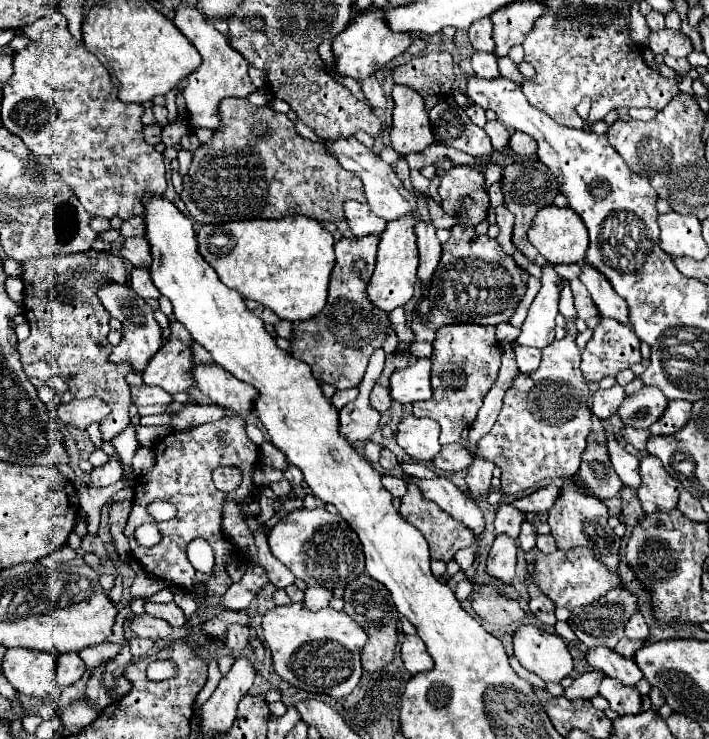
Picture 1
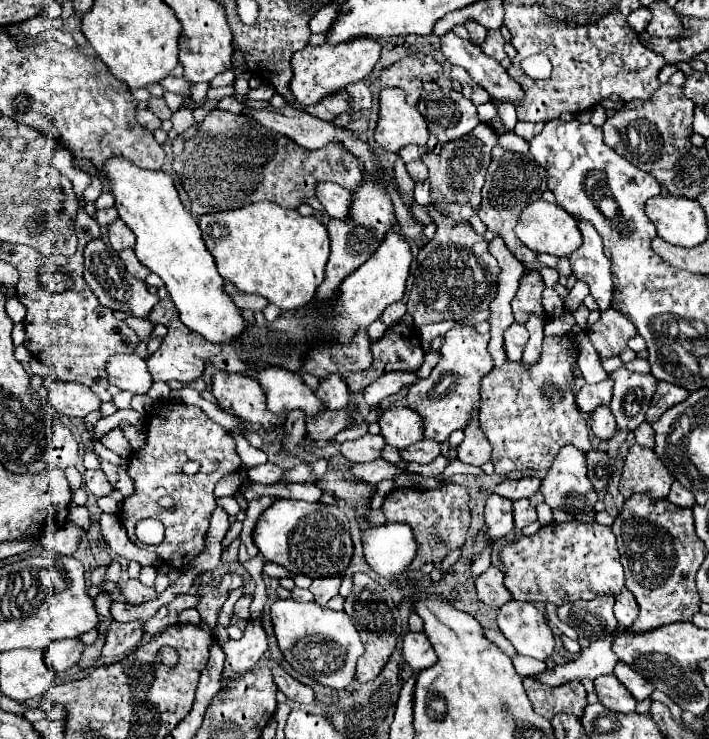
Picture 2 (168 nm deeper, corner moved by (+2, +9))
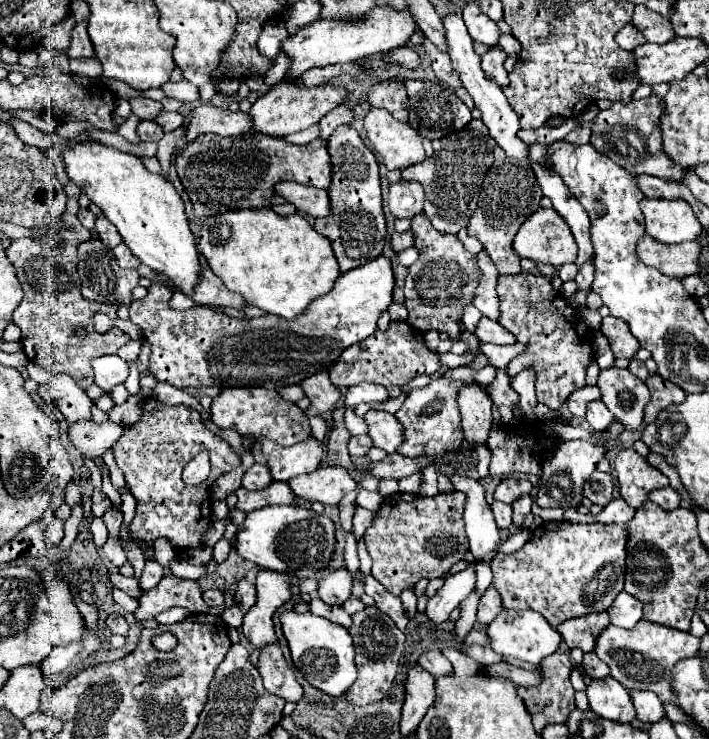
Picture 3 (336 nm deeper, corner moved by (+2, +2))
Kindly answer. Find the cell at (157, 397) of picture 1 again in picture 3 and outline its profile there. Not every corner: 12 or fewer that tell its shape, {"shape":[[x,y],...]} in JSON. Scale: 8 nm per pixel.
{"shape":[[119,356],[91,362],[95,384],[111,392],[129,376],[129,362]]}

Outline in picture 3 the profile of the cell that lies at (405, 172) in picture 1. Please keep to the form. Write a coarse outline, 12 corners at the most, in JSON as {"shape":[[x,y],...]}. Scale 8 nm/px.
{"shape":[[411,230],[407,322],[457,336],[481,282],[477,256],[435,230]]}

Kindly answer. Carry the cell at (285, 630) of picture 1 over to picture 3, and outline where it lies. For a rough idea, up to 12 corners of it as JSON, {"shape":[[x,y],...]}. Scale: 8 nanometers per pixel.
{"shape":[[311,612],[279,620],[293,664],[325,694],[357,680],[347,628]]}

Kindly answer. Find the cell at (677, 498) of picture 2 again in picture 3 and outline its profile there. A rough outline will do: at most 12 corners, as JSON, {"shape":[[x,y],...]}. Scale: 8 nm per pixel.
{"shape":[[663,488],[649,494],[649,500],[663,510],[675,510],[681,504],[677,490]]}

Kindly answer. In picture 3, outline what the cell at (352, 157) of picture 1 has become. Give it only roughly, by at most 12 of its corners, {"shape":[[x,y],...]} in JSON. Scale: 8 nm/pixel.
{"shape":[[199,106],[187,126],[187,140],[213,132],[249,132],[249,114]]}

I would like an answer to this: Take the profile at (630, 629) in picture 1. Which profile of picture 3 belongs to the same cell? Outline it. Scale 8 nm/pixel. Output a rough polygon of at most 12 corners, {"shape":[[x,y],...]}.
{"shape":[[621,592],[607,612],[613,626],[633,628],[643,604]]}

